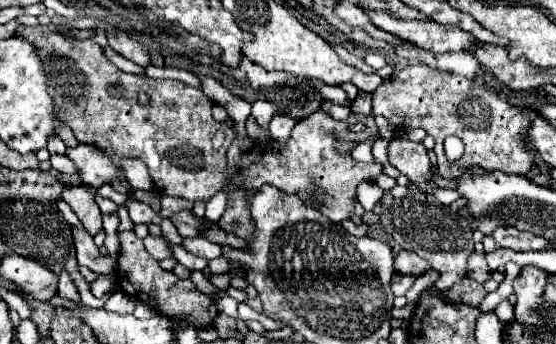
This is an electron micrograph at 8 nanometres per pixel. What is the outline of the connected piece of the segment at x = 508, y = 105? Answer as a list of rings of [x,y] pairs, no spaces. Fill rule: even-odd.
[[[406,66],[374,90],[372,114],[382,114],[394,126],[424,128],[436,140],[438,172],[448,180],[454,180],[460,170],[474,164],[504,174],[526,174],[532,168],[534,154],[524,144],[524,134],[532,120],[528,110],[514,106],[508,98],[470,78],[440,72],[430,66]],[[446,94],[454,94],[454,100],[448,100]],[[450,134],[456,134],[466,146],[462,164],[450,164],[444,154],[444,138]]]

